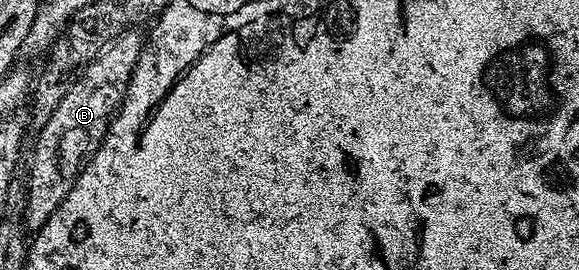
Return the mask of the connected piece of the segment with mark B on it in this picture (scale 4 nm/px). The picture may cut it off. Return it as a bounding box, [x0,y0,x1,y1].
[24,30,143,229]

